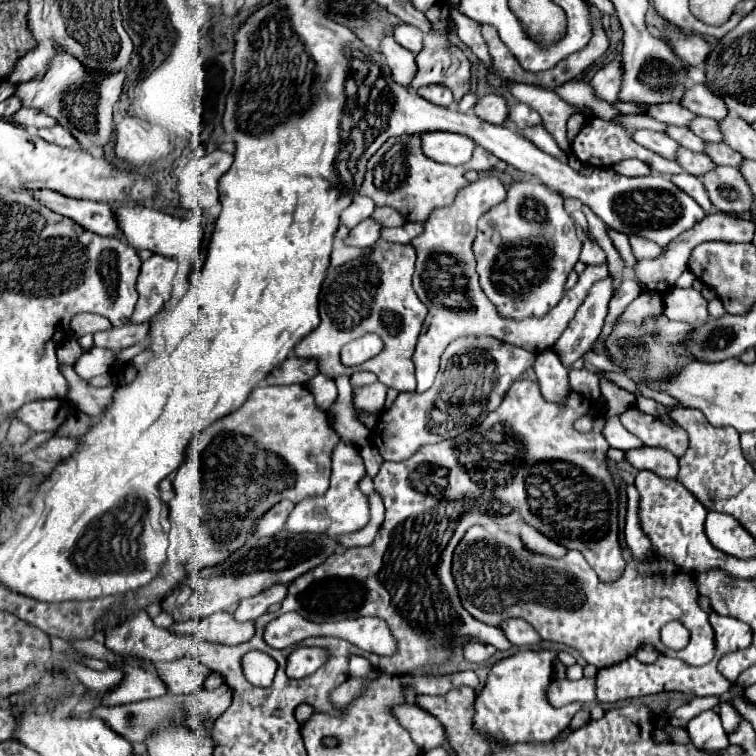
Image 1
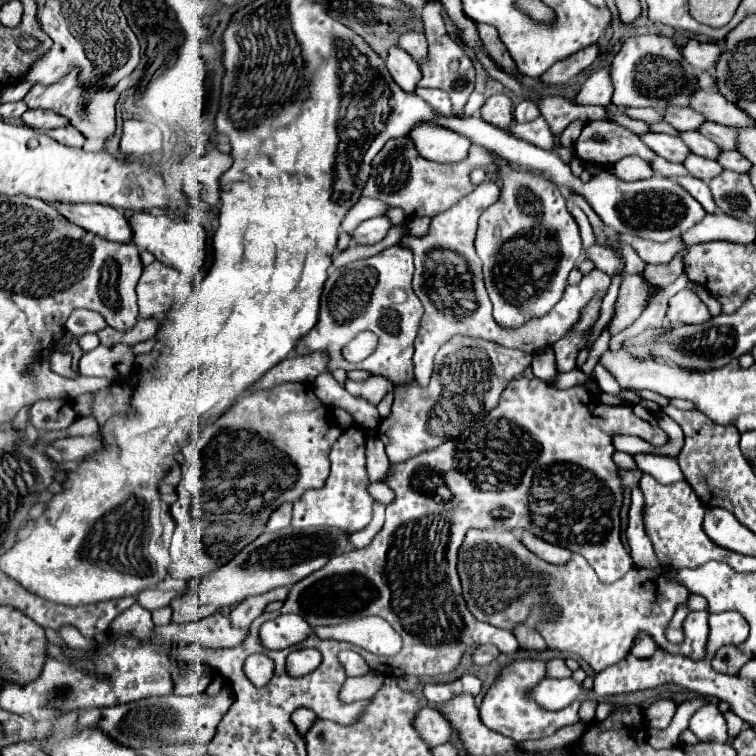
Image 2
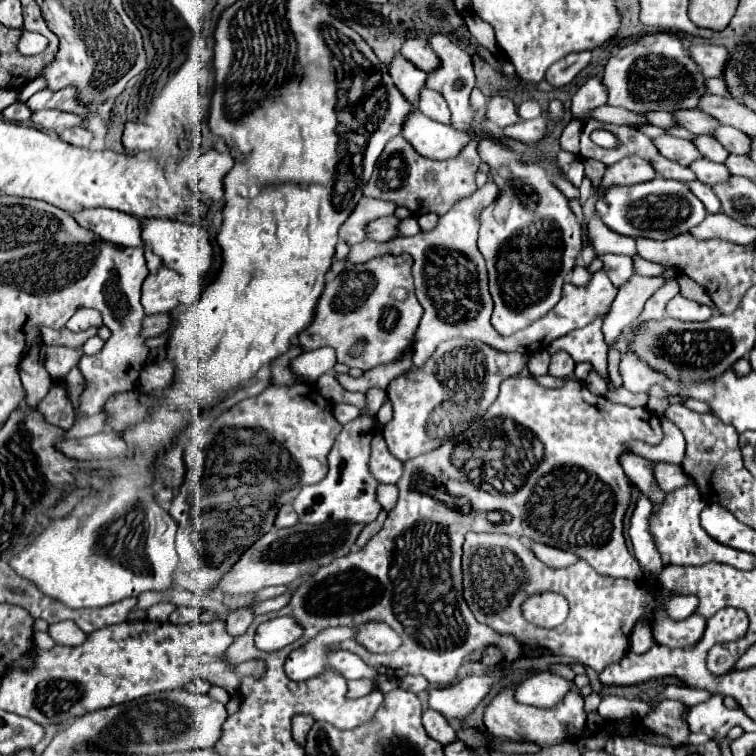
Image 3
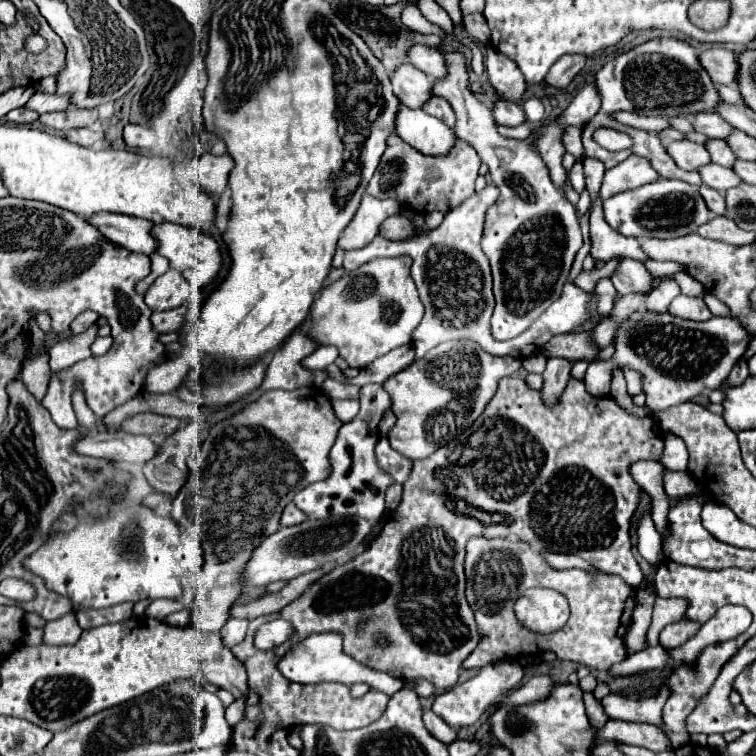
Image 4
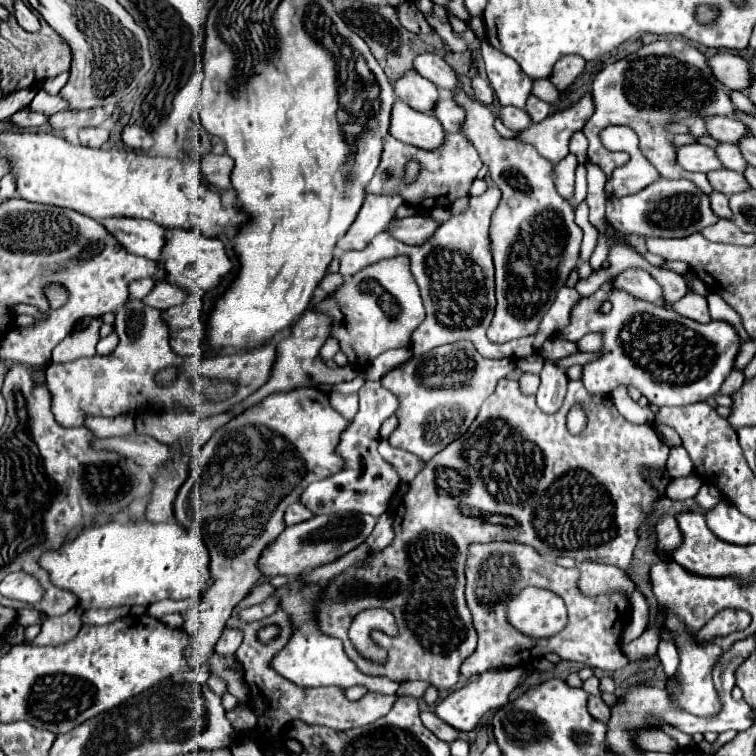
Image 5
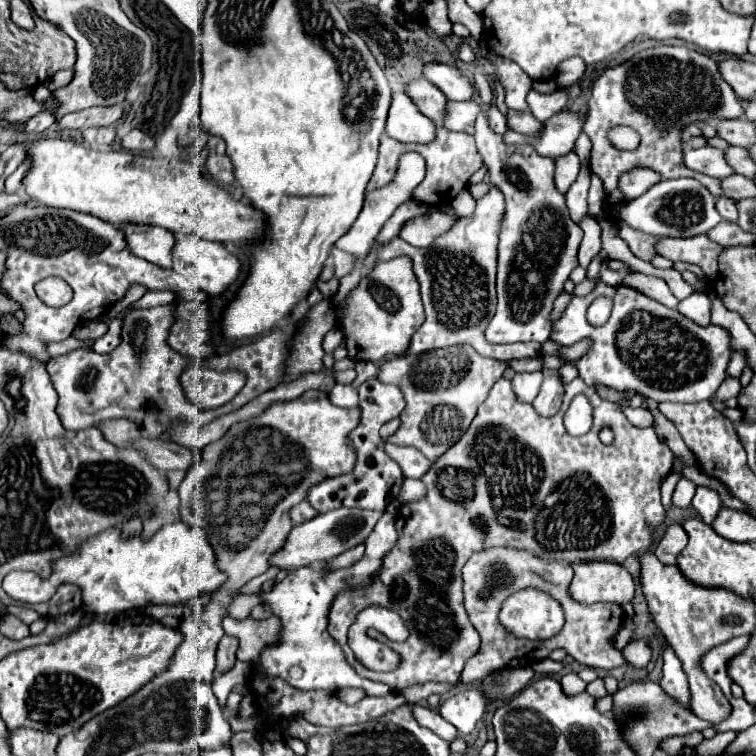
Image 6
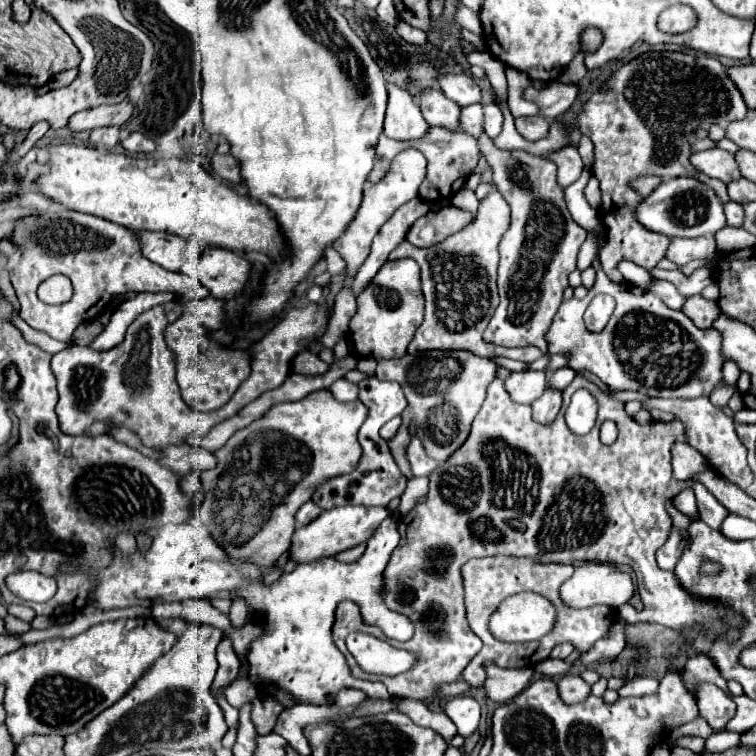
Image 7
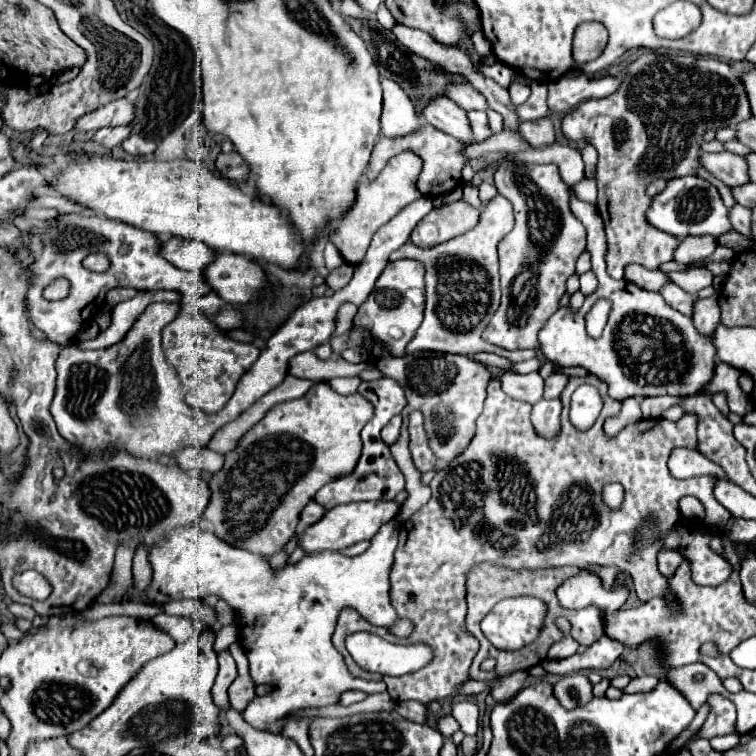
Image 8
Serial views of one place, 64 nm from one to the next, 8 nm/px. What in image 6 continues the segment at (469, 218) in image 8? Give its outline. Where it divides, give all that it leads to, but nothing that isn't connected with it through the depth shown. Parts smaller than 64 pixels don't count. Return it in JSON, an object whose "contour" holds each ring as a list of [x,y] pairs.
{"contour":[[[430,212],[428,216],[422,214],[418,218],[408,220],[402,230],[400,230],[400,238],[412,246],[428,246],[432,244],[432,240],[436,240],[436,236],[440,236],[440,232],[446,232],[450,226],[454,224],[454,218],[450,214],[444,212]]]}

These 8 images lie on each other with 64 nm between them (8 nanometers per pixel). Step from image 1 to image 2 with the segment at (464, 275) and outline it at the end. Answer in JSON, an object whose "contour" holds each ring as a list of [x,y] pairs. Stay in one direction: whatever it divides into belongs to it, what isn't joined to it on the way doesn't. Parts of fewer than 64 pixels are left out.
{"contour":[[[486,178],[482,184],[478,184],[470,194],[458,200],[450,210],[434,216],[434,222],[430,222],[430,232],[422,238],[406,236],[402,238],[402,246],[410,248],[414,252],[414,264],[418,266],[414,272],[412,287],[420,302],[424,304],[424,318],[420,324],[420,334],[416,336],[416,352],[414,352],[414,372],[416,382],[420,386],[428,386],[434,370],[434,356],[438,354],[440,346],[446,344],[452,336],[472,336],[472,338],[484,338],[492,340],[506,348],[518,348],[524,352],[536,352],[540,348],[530,346],[552,346],[556,340],[568,332],[568,328],[576,322],[576,316],[580,316],[582,309],[594,296],[604,296],[611,284],[608,274],[594,268],[588,274],[584,274],[577,285],[567,285],[562,300],[552,308],[550,314],[542,318],[532,318],[520,328],[502,328],[496,324],[492,316],[492,304],[486,294],[484,282],[482,282],[482,264],[474,250],[474,238],[476,238],[476,224],[480,214],[492,206],[500,198],[500,186]]]}

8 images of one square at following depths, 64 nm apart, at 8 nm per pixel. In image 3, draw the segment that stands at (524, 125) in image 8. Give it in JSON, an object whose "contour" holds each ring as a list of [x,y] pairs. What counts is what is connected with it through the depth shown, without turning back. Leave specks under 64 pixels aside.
{"contour":[[[492,96],[488,102],[488,108],[486,108],[486,120],[498,128],[504,128],[504,126],[518,122],[514,102],[506,96]]]}

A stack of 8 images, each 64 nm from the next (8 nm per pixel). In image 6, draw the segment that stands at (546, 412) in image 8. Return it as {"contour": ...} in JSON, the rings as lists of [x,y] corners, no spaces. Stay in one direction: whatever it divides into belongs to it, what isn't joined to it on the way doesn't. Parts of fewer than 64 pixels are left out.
{"contour":[[[544,370],[544,380],[540,386],[538,396],[534,398],[534,408],[542,416],[554,416],[560,406],[562,406],[562,396],[564,396],[564,382],[558,372],[548,372]]]}

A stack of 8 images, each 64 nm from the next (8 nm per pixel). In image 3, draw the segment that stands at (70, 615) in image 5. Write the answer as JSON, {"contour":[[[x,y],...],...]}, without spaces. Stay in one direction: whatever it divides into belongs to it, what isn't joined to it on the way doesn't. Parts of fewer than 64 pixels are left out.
{"contour":[[[66,620],[66,622],[60,622],[60,624],[52,624],[50,630],[48,630],[48,634],[58,644],[64,644],[64,646],[80,646],[86,640],[84,632],[72,620]]]}

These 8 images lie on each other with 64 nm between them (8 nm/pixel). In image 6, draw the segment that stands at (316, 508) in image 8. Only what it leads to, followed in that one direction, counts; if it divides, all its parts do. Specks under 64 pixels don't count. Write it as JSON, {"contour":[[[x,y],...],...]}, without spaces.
{"contour":[[[300,502],[300,504],[292,506],[288,514],[290,514],[292,524],[302,524],[302,522],[306,522],[306,520],[312,520],[312,518],[316,516],[316,510],[314,510],[308,502]]]}

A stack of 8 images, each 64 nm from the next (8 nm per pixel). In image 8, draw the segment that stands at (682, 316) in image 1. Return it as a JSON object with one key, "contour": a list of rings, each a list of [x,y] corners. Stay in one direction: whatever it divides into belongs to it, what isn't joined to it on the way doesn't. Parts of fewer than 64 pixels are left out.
{"contour":[[[718,296],[694,300],[694,312],[692,312],[694,326],[700,334],[714,334],[716,324],[720,322],[720,308],[718,308]]]}

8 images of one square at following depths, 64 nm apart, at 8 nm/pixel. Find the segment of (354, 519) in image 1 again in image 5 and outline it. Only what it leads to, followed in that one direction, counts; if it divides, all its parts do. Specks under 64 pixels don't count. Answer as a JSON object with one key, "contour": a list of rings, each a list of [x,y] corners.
{"contour":[[[364,382],[358,396],[360,396],[360,410],[348,424],[348,428],[342,432],[340,442],[336,446],[336,454],[344,460],[342,470],[336,472],[334,476],[310,484],[300,496],[300,504],[304,504],[314,516],[338,514],[338,512],[362,512],[378,518],[380,514],[386,512],[390,496],[400,486],[400,478],[394,472],[394,468],[388,462],[384,462],[382,456],[378,454],[380,424],[396,412],[398,400],[380,382]]]}

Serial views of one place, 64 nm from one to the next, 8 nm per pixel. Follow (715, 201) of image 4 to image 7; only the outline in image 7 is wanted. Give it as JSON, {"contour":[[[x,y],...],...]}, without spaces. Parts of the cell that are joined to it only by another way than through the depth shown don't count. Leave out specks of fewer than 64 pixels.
{"contour":[[[724,202],[724,214],[726,214],[726,220],[730,226],[742,226],[742,220],[744,220],[744,214],[742,214],[742,206],[736,204],[736,202]]]}

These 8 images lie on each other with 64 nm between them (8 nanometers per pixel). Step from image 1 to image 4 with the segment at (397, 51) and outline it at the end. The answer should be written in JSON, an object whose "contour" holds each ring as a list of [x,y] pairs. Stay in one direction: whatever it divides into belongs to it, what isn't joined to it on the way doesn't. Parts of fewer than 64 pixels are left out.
{"contour":[[[408,62],[394,70],[392,86],[400,102],[408,108],[420,108],[420,104],[428,98],[428,92],[432,92],[432,80]]]}

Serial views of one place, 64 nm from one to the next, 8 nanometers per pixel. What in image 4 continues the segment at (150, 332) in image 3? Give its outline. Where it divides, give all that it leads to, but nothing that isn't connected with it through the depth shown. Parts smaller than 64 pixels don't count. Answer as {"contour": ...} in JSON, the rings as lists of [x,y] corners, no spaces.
{"contour":[[[180,306],[180,308],[174,308],[174,310],[164,310],[164,312],[154,312],[152,314],[154,332],[166,334],[166,332],[178,330],[184,322],[184,314],[186,314],[186,306]]]}

